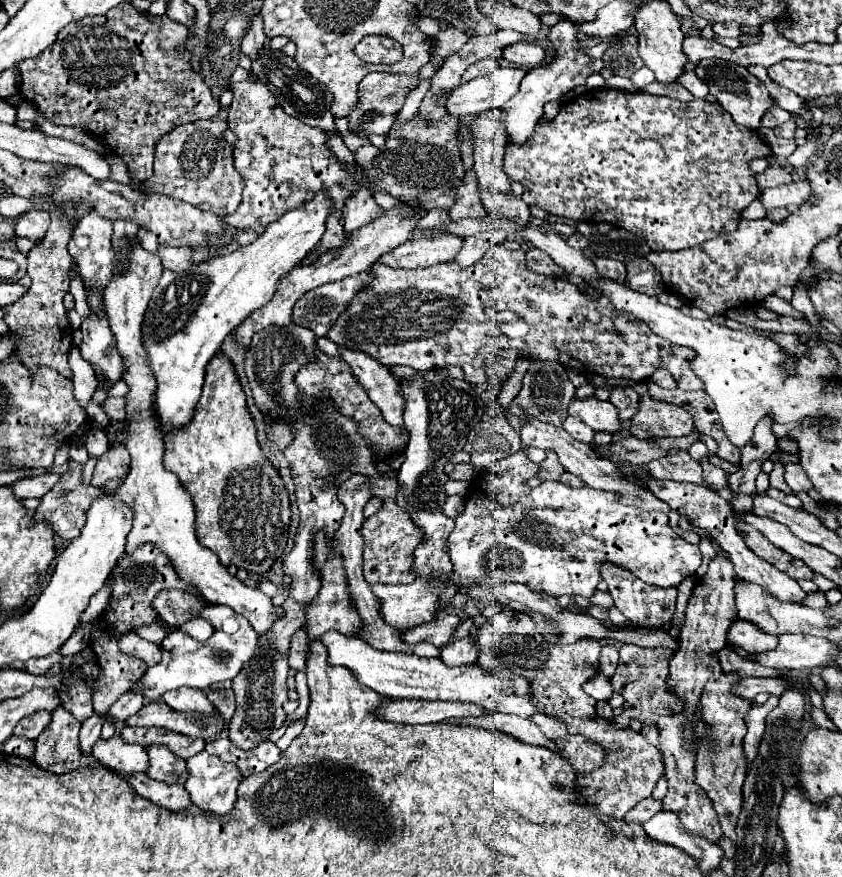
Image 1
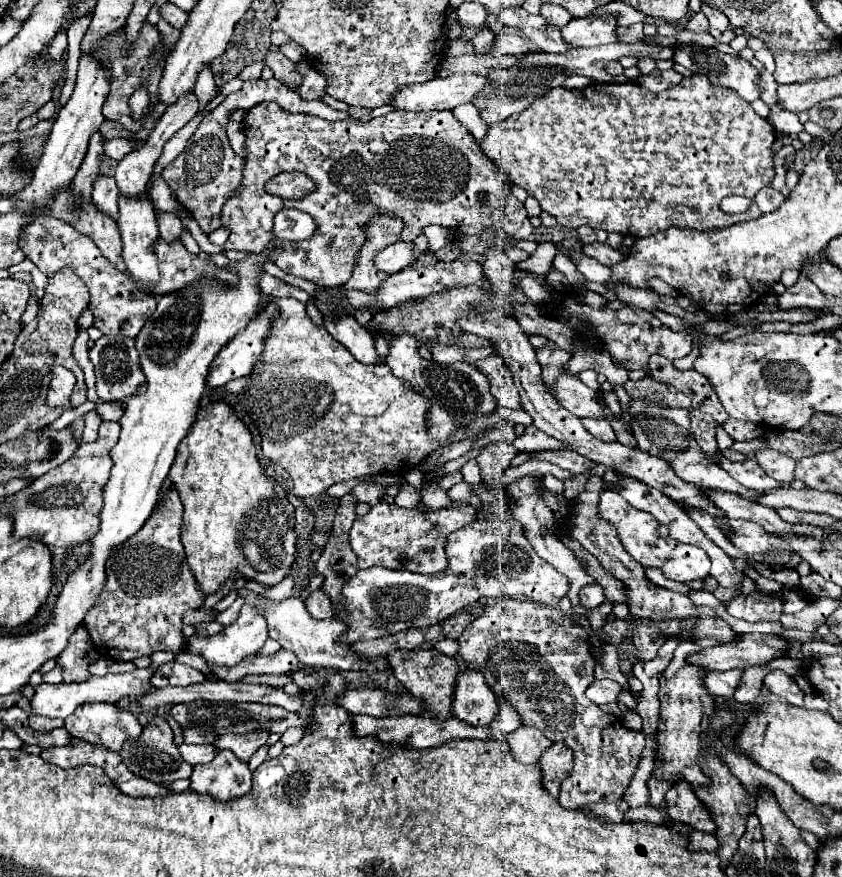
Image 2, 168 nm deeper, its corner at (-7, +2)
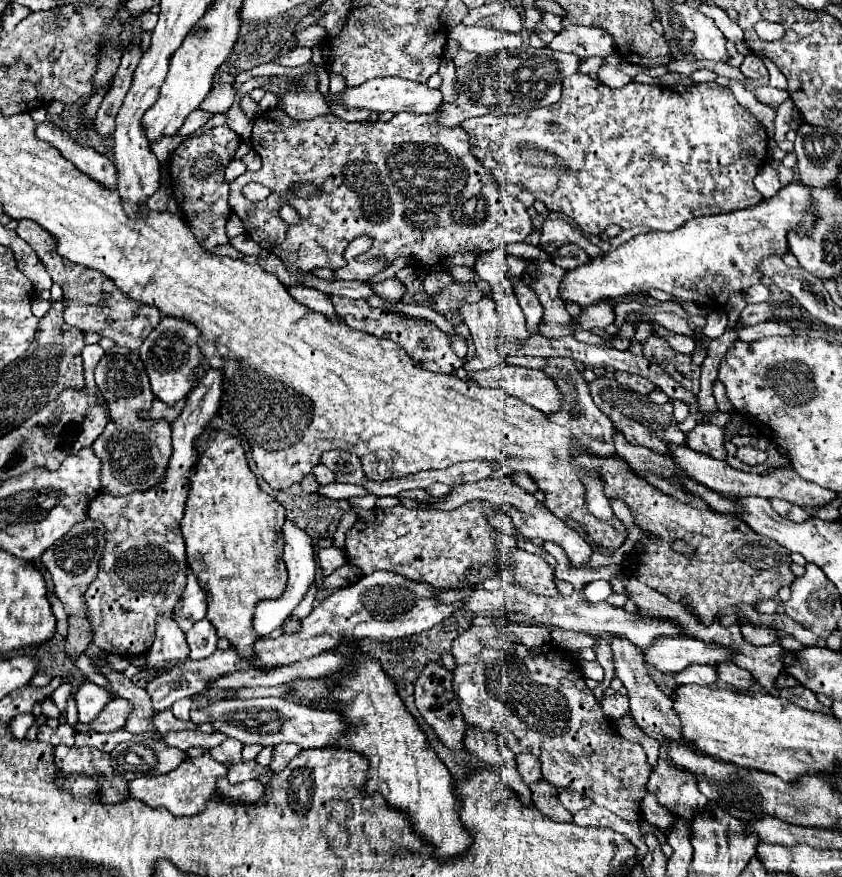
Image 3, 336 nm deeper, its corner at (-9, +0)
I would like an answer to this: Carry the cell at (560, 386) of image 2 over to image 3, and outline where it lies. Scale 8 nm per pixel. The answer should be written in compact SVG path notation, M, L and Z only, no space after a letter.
M500 363L492 369L470 373L470 377L476 379L480 387L502 389L546 415L558 413L562 409L564 397L556 381L544 371Z

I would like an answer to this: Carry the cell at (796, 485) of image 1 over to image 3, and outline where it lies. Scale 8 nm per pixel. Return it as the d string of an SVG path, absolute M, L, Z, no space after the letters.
M738 447L736 457L746 465L762 465L766 463L766 453L756 447Z

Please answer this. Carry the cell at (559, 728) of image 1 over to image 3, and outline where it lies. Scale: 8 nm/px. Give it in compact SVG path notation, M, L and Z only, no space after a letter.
M532 753L516 755L516 765L518 765L518 773L522 775L524 783L534 783L538 777L542 777L540 759L536 755L532 755Z

